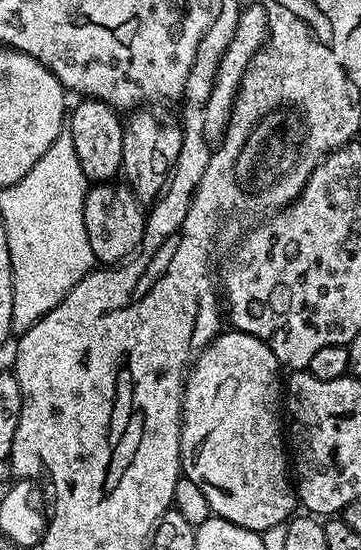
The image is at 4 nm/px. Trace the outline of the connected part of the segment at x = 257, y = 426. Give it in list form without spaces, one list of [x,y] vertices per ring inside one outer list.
[[[232,328],[227,332],[221,332],[206,349],[201,350],[200,355],[193,361],[184,384],[184,396],[182,399],[182,417],[178,427],[178,466],[181,466],[183,477],[194,480],[202,488],[206,500],[210,500],[210,508],[213,515],[225,518],[242,528],[263,532],[275,526],[285,525],[293,517],[297,509],[298,499],[294,493],[294,482],[290,477],[290,454],[286,449],[286,430],[282,425],[282,367],[280,362],[270,352],[270,348],[262,340],[258,340],[249,334]]]

